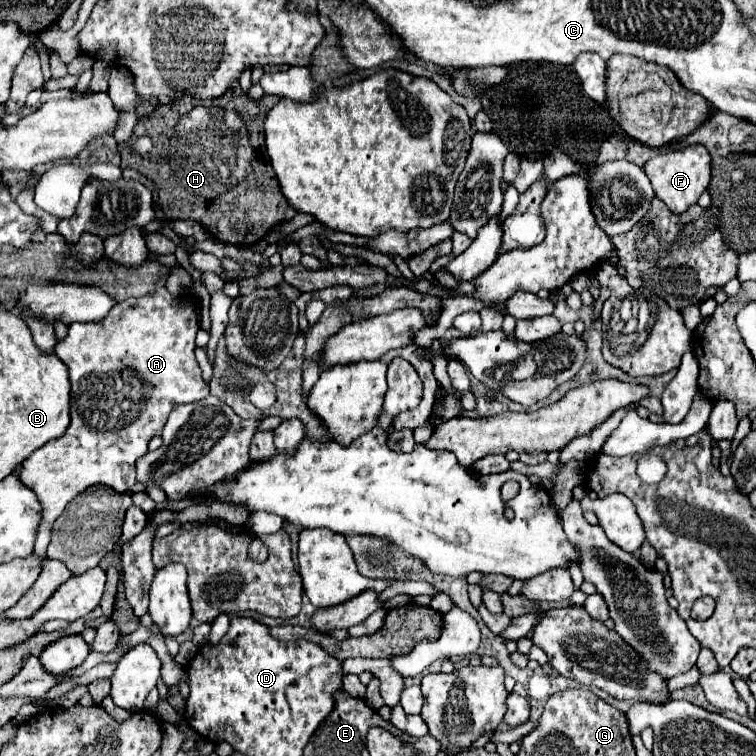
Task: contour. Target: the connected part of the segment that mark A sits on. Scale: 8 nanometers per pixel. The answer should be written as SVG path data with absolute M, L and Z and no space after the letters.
M162 287L154 295L126 299L98 323L72 323L68 327L68 337L58 341L56 357L60 357L70 371L72 421L64 437L48 441L18 467L20 481L38 495L42 505L42 523L36 535L38 555L46 555L46 547L52 537L52 523L76 495L80 495L86 487L100 483L112 487L116 493L128 491L136 483L136 459L146 455L148 441L162 433L168 413L176 405L208 397L208 385L204 383L202 371L194 357L194 339L198 329L200 319L196 297L172 297L168 289Z

